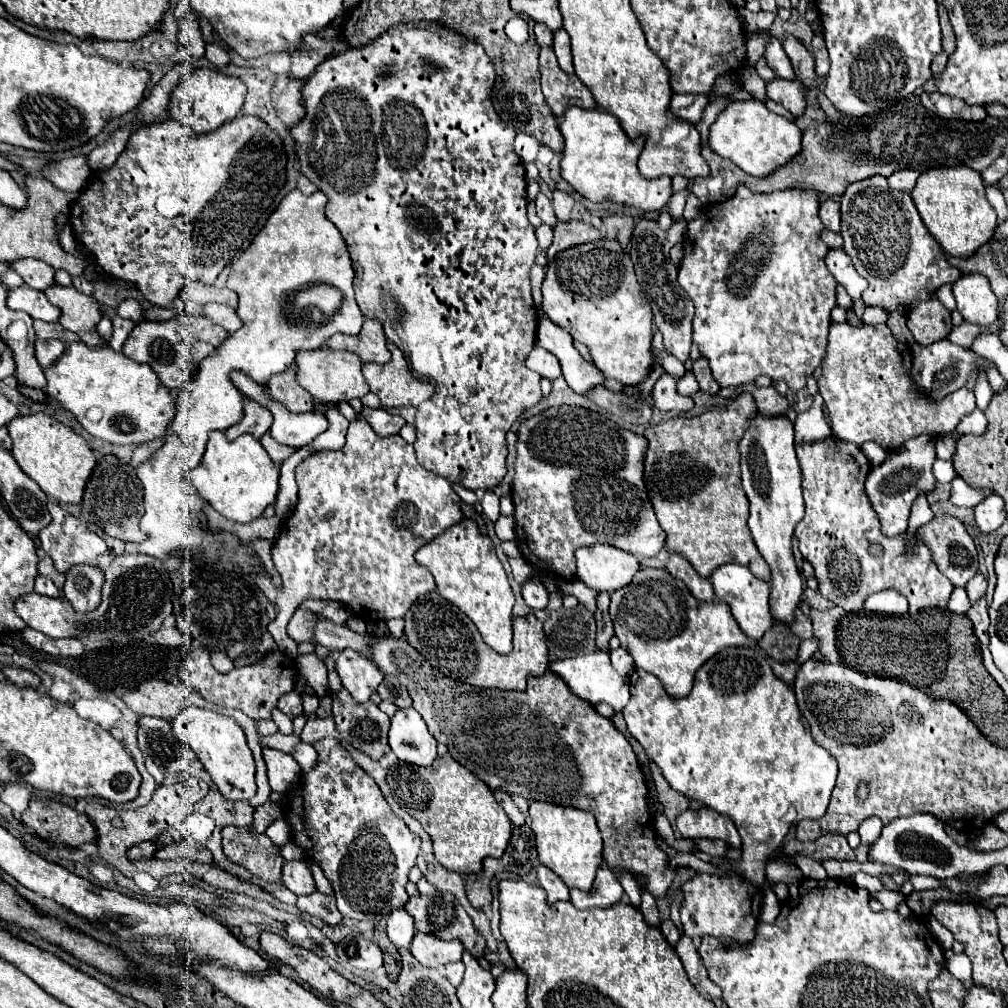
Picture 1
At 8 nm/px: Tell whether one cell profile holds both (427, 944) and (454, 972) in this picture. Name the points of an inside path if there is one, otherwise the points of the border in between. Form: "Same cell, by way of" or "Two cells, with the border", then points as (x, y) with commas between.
Two cells, with the border (442, 970), (442, 968), (445, 967), (446, 964), (457, 962), (462, 959)

